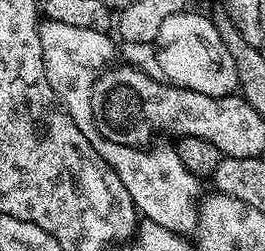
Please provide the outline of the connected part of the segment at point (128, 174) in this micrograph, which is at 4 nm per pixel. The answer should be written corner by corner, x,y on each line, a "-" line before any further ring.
45,19
39,29
39,45
43,45
43,69
47,73
47,81
61,108
68,113
71,121
75,121
75,125
79,125
79,133
83,133
83,137
91,141
95,153
99,153
99,157
103,157
103,161
114,169
138,212
146,220
174,233
192,234
197,225
200,180
186,169
183,161
179,160
177,151
170,148
168,151
163,145
158,147
157,152
123,147
105,139
95,125
91,109
93,86
101,72
114,62
113,54
117,51
109,37
103,31
79,29
76,25
63,25
62,22

